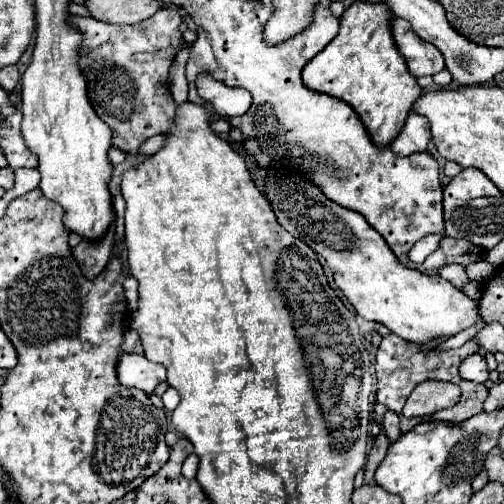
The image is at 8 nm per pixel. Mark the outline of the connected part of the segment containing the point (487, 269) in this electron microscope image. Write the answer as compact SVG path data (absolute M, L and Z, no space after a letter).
M478 259L476 263L470 263L470 265L466 267L466 273L468 273L468 277L470 277L472 281L482 283L484 279L488 279L488 277L494 273L494 265L486 263L484 259Z

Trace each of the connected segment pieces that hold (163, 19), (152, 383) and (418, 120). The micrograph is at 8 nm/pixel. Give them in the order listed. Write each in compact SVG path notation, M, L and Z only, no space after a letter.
M162 7L154 17L136 25L112 25L92 17L70 17L70 23L84 33L80 49L80 67L88 77L88 95L98 117L112 129L112 145L128 155L138 155L140 145L158 133L168 133L174 127L176 103L168 91L168 69L176 53L186 45L180 33L182 15L174 7Z
M122 353L118 359L118 381L124 387L142 389L150 395L162 381L166 381L166 369L162 363L148 361L142 353Z
M410 111L402 131L390 143L390 149L396 155L412 155L416 151L426 151L428 141L430 141L430 123L428 123L428 119Z

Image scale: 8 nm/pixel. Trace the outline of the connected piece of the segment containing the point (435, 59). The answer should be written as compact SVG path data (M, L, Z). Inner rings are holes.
M394 19L392 21L392 33L394 33L396 45L402 51L406 65L414 77L436 75L438 71L444 69L444 57L440 55L440 51L434 45L420 39L412 31L408 21Z

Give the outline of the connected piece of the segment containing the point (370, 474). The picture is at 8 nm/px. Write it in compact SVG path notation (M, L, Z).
M377 418L375 420L380 427L380 433L378 433L378 437L376 437L376 441L374 441L374 447L372 447L370 455L368 455L368 463L366 463L366 467L364 467L364 469L366 469L364 481L366 481L366 483L370 483L370 485L374 483L374 471L376 471L376 467L380 465L380 461L384 459L384 455L386 455L386 449L388 449L388 445L390 445L388 437L384 435L382 420Z

